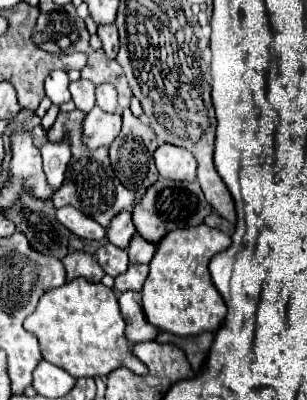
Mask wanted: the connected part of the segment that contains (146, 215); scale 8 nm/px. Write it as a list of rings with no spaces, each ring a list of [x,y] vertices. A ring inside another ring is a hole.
[[[160,178],[156,184],[152,184],[146,190],[144,198],[136,204],[132,218],[134,218],[136,232],[148,242],[158,244],[168,232],[176,228],[190,228],[202,224],[208,214],[212,214],[212,206],[204,198],[198,182],[176,182],[176,180]]]

